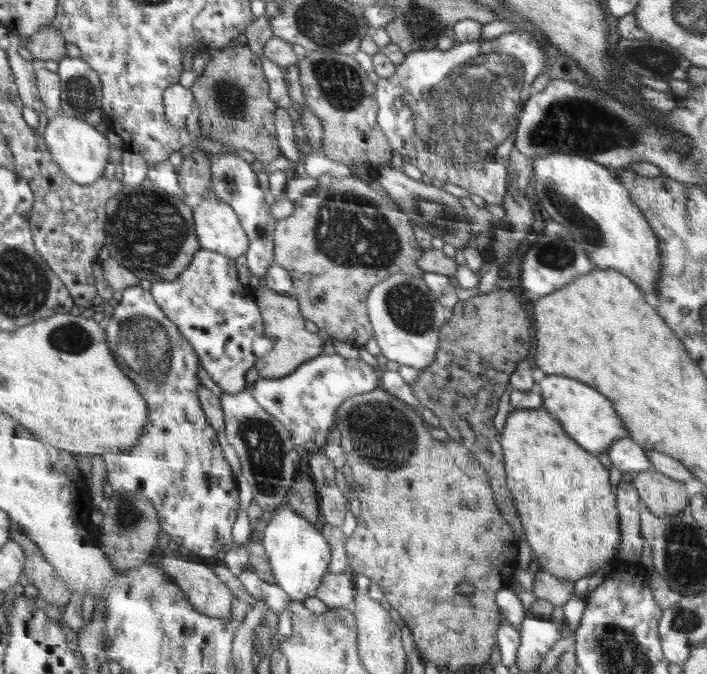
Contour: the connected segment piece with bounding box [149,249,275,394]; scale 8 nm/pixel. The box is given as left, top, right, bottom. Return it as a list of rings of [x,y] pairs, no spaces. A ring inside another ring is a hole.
[[[202,249],[188,270],[173,281],[152,283],[149,290],[157,304],[192,345],[200,364],[212,382],[223,391],[244,391],[244,376],[254,362],[274,348],[274,339],[265,335],[265,324],[255,302],[255,289],[238,282],[234,262],[222,253]]]

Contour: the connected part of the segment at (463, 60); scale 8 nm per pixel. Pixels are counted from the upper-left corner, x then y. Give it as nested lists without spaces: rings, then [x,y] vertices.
[[[519,31],[502,34],[496,40],[477,39],[466,43],[455,42],[454,46],[446,52],[442,52],[442,50],[435,47],[430,51],[416,51],[406,54],[405,61],[396,65],[395,73],[390,78],[378,80],[376,100],[380,110],[377,112],[377,123],[380,125],[382,132],[388,137],[389,144],[402,156],[404,164],[416,166],[418,170],[434,180],[461,186],[469,193],[480,196],[482,200],[485,200],[491,206],[494,204],[501,205],[506,192],[506,173],[513,147],[512,136],[518,128],[525,103],[530,96],[534,96],[536,93],[534,80],[538,80],[538,75],[546,70],[547,60],[545,49],[542,44],[538,43],[536,36]]]

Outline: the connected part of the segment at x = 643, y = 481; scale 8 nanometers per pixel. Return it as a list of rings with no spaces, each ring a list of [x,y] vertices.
[[[642,471],[634,475],[633,485],[639,500],[654,516],[670,518],[688,509],[690,500],[686,496],[684,483],[678,482],[658,471]]]

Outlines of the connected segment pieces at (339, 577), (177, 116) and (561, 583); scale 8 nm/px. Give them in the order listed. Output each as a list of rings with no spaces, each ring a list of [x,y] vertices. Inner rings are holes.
[[[328,573],[316,595],[328,608],[351,607],[354,598],[353,582],[346,573]]]
[[[179,83],[170,85],[164,95],[165,117],[174,128],[185,128],[186,117],[197,109],[192,91]]]
[[[535,568],[536,579],[532,592],[537,599],[544,599],[555,606],[563,606],[566,601],[573,596],[574,581],[566,579],[556,579],[554,575]]]

